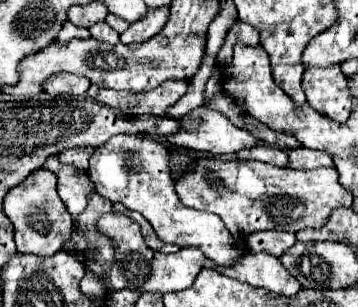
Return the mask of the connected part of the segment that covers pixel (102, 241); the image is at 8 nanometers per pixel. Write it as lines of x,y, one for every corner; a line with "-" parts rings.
96,192
88,194
88,206
86,210
74,218
72,236
70,242
66,242
66,248
62,248
68,254
74,254
78,262
86,264
94,274
106,274
114,260
114,248
112,240
96,230
96,220
112,210
112,202
108,198
102,198

